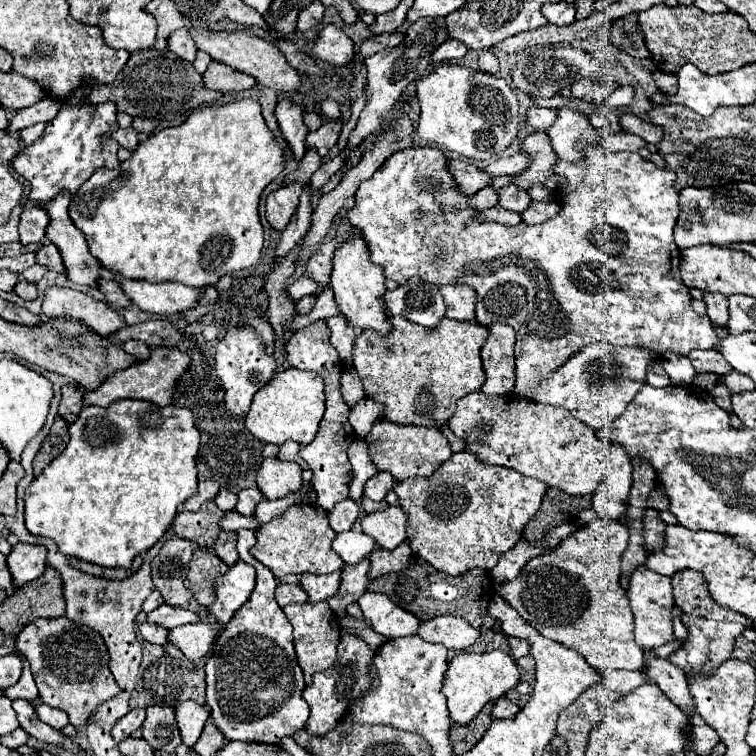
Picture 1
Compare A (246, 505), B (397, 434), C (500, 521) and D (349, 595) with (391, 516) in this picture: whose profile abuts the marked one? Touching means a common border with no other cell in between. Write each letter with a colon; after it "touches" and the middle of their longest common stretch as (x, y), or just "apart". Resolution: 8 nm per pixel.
A: apart
B: apart
C: touches (406, 521)
D: apart

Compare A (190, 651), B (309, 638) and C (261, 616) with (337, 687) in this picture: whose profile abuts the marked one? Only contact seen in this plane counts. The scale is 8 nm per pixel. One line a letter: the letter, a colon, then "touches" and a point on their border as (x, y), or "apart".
A: apart
B: touches (333, 662)
C: touches (307, 705)

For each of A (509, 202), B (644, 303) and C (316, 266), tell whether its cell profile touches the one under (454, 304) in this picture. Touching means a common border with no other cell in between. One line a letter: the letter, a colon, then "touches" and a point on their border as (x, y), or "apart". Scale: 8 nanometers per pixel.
A: apart
B: touches (469, 287)
C: apart

